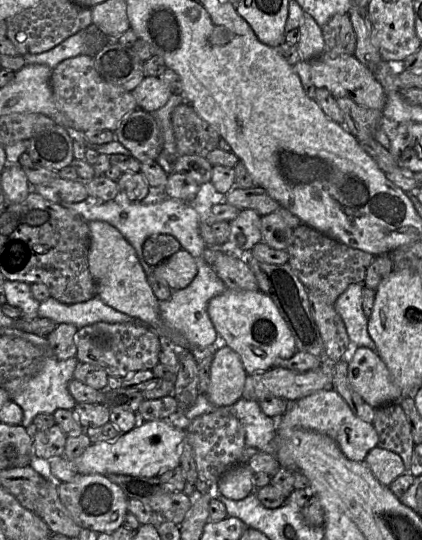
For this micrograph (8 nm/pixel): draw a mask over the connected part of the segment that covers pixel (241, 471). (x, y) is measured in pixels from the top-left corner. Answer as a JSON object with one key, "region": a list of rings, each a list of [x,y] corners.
{"region":[[[237,464],[229,468],[218,481],[218,492],[229,499],[241,500],[256,492],[255,472],[246,464]]]}

